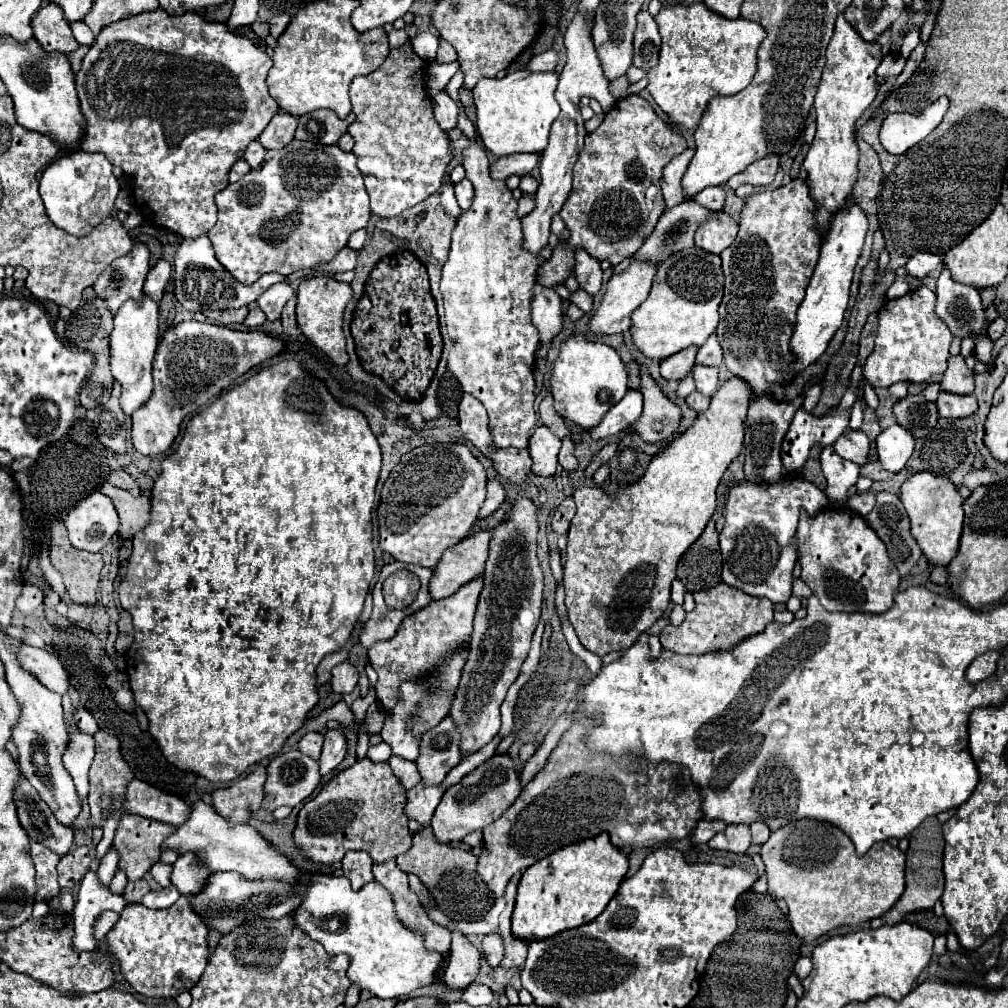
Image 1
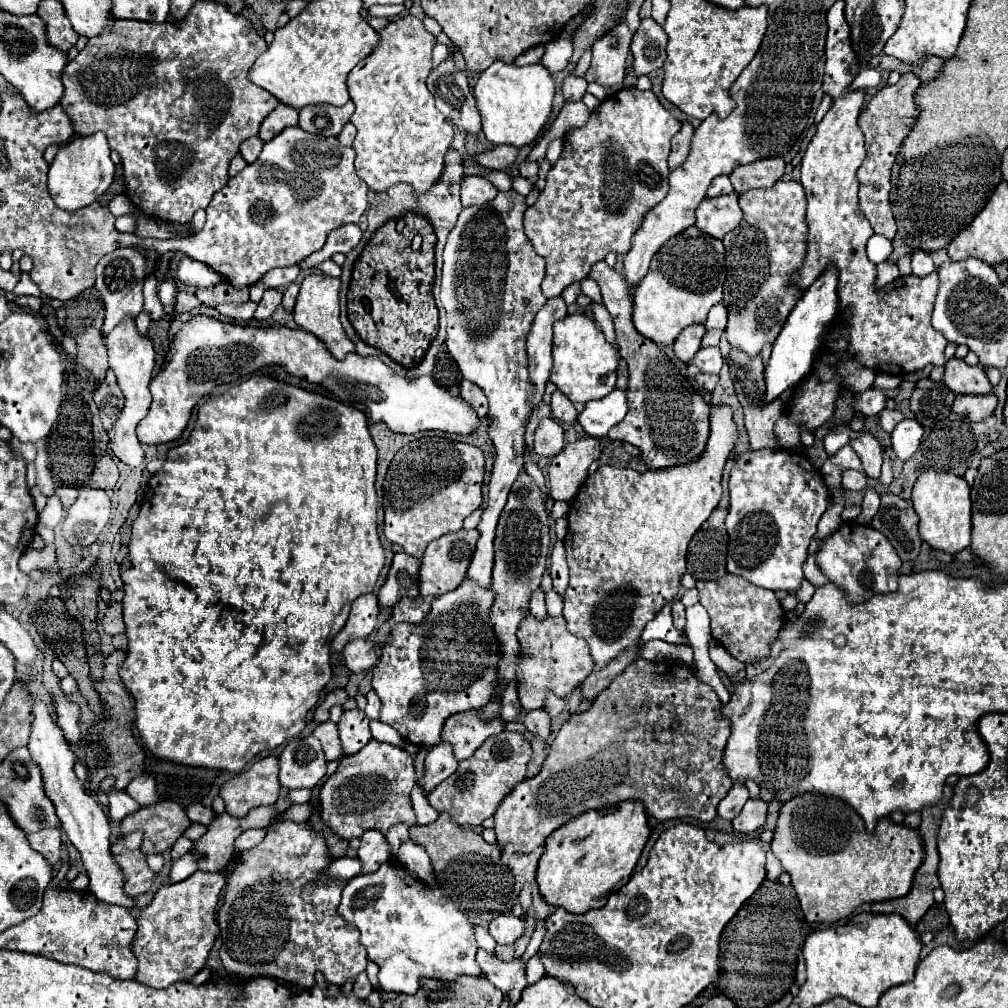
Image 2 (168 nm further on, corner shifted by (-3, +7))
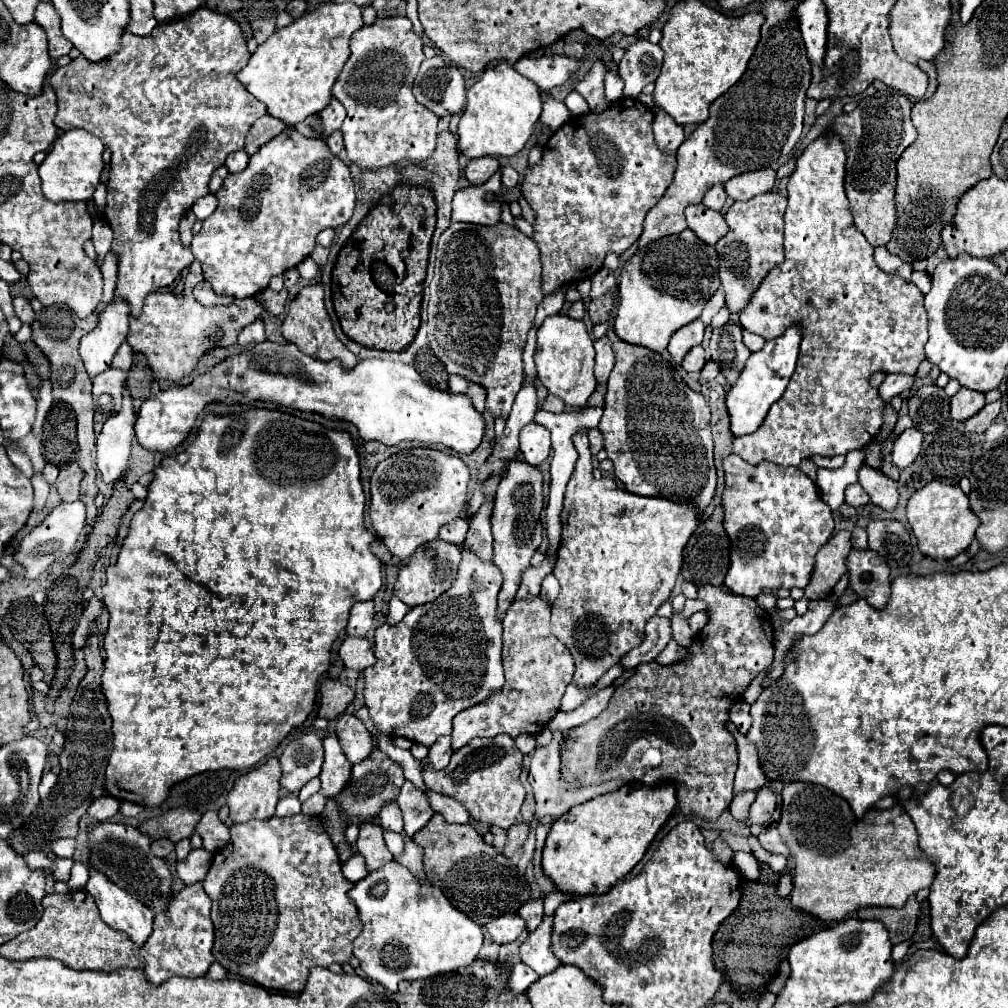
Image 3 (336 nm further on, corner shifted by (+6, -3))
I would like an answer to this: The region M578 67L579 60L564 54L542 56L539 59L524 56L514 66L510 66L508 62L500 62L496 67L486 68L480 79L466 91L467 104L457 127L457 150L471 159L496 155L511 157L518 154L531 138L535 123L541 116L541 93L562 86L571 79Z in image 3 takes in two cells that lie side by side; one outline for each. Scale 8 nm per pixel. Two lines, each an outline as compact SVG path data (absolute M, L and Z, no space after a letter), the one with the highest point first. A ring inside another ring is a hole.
M566 54L542 56L539 59L524 56L522 59L519 59L513 67L518 73L524 75L524 77L533 81L533 83L536 83L543 93L562 86L565 81L568 81L568 79L570 80L579 67L579 60L569 58Z
M508 62L486 68L466 91L467 104L457 127L457 150L471 159L518 154L531 138L541 116L541 93L536 83L518 73Z

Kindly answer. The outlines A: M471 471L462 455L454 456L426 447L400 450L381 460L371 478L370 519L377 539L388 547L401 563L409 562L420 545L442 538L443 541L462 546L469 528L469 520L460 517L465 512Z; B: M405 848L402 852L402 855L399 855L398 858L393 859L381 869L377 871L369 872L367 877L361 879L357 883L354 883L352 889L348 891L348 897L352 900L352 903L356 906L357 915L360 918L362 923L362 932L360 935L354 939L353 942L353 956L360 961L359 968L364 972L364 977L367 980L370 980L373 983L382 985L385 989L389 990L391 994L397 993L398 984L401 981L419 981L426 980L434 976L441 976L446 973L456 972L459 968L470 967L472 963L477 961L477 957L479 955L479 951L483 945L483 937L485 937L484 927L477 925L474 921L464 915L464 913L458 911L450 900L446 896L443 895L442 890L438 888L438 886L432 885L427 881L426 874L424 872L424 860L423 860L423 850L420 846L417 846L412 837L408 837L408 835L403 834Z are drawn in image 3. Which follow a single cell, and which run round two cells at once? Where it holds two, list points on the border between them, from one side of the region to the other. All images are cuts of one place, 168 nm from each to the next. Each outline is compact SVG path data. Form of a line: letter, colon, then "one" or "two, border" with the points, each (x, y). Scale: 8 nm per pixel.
A: two, border (459, 517), (445, 524), (439, 531), (439, 537)
B: two, border (393, 859), (405, 866), (416, 878), (426, 880)

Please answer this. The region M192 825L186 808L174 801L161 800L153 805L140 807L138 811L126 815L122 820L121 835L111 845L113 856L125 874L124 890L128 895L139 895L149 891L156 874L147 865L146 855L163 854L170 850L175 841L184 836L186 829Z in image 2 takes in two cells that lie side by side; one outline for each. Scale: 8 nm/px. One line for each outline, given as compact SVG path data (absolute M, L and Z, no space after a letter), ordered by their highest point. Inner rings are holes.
M161 800L126 815L122 820L121 834L142 832L143 854L163 854L184 836L191 825L184 806L174 801Z
M142 832L121 834L111 845L113 856L125 874L124 890L128 895L139 895L149 891L156 874L147 865L146 854L142 851Z

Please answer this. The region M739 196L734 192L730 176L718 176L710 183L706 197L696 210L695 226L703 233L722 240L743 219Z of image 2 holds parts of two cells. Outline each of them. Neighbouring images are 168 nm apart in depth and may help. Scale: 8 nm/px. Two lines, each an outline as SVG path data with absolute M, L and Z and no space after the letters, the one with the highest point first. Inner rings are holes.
M718 176L710 183L706 197L719 197L720 195L728 195L728 193L731 192L734 192L734 190L730 181L730 176Z
M737 192L713 198L704 197L697 206L695 226L703 233L722 240L743 219L738 200Z

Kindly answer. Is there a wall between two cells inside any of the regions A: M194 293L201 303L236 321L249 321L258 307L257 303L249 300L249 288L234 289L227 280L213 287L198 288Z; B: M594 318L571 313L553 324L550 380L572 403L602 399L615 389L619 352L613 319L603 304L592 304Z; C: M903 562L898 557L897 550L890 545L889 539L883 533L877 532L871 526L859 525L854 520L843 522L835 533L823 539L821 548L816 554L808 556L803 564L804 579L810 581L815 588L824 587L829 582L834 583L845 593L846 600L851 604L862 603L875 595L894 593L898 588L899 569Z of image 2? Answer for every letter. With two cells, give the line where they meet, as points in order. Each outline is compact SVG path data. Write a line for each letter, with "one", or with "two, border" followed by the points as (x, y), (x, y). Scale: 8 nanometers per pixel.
A: two, border (249, 301), (246, 300), (239, 304), (218, 302), (211, 306)
B: two, border (594, 318), (594, 322), (604, 338), (615, 346)
C: two, border (816, 554), (815, 562), (817, 566), (830, 581)

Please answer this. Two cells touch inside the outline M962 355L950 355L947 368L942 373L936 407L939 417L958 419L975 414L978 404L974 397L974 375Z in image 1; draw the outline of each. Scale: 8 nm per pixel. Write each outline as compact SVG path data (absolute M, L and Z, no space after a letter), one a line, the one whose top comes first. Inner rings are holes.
M950 355L947 361L947 368L942 373L940 380L940 389L943 392L952 394L973 394L975 389L975 373L968 369L962 355Z
M940 391L935 403L939 417L944 418L965 418L978 410L974 394L959 395Z

